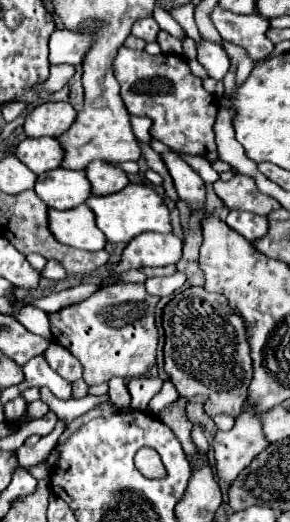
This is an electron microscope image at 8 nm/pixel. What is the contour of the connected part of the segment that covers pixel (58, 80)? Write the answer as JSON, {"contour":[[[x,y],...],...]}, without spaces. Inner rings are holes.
{"contour":[[[52,65],[48,81],[38,85],[38,89],[40,91],[50,91],[50,93],[60,91],[70,81],[72,75],[74,75],[74,65]]]}

